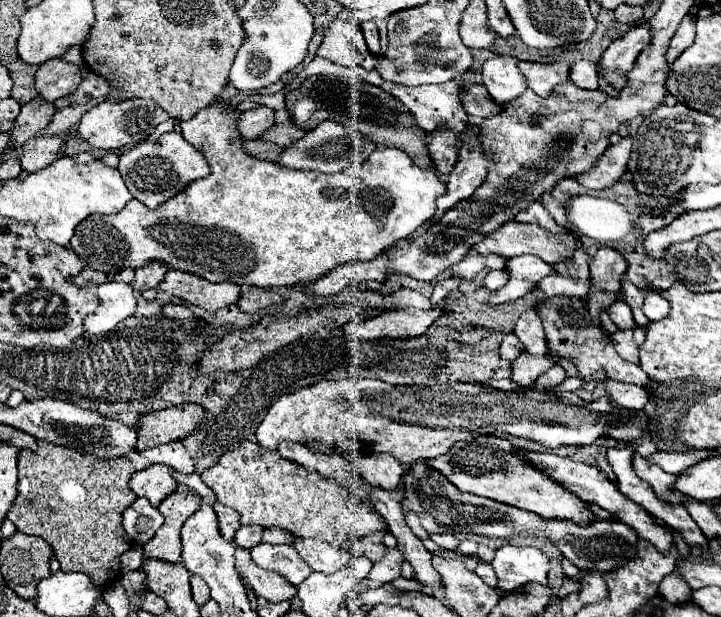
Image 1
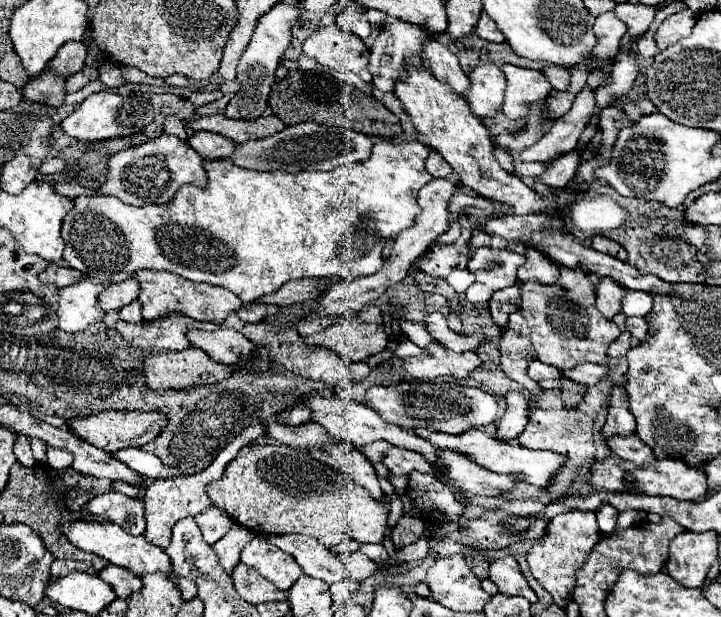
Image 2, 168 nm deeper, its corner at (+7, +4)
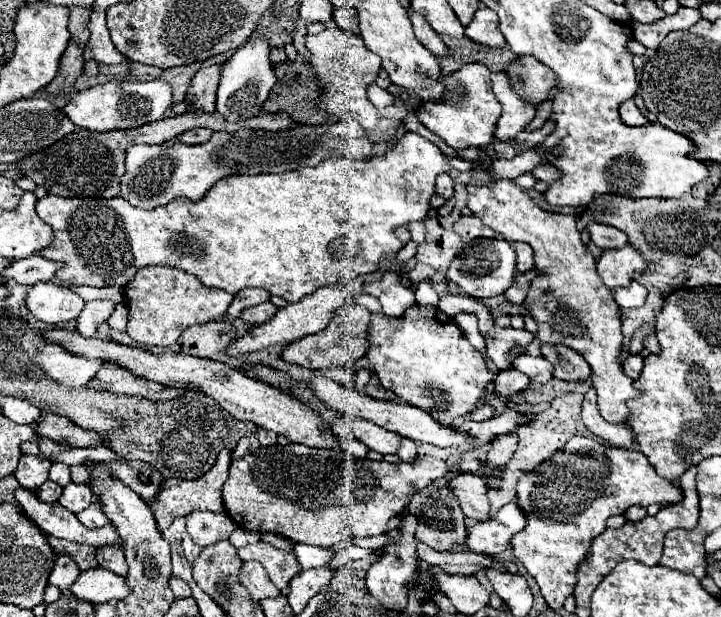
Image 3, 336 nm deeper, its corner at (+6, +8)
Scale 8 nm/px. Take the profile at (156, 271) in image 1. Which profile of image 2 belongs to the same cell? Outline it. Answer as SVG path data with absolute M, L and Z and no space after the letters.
M127 279L119 285L111 285L99 293L99 309L101 311L117 311L125 305L129 305L139 295L139 283L137 279Z

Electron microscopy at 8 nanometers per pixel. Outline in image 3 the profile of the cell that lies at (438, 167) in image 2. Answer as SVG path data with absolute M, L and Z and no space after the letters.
M448 173L436 177L436 193L442 195L444 199L450 199L454 195L454 179Z

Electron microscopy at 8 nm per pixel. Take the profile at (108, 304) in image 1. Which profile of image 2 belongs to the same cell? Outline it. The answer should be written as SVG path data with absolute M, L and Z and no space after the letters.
M79 281L59 289L59 307L55 311L59 319L57 327L67 333L79 333L101 321L103 313L97 307L97 295L101 291L103 287L91 281Z

